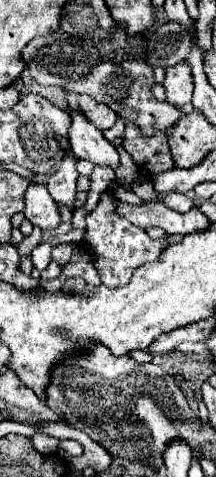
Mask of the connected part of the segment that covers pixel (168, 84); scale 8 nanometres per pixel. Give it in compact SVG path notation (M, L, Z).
M183 60L177 66L169 66L165 70L165 92L167 92L167 102L181 108L183 104L191 102L193 96L193 76L191 76L191 66Z

